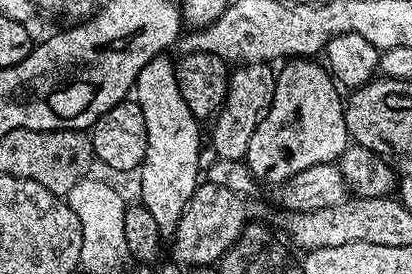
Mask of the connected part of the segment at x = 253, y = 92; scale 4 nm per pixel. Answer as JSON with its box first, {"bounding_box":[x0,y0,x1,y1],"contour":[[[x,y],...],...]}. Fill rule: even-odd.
{"bounding_box":[212,62,277,162],"contour":[[[245,62],[231,71],[228,80],[228,94],[224,104],[215,115],[212,126],[212,150],[216,158],[225,158],[239,162],[247,159],[250,148],[250,136],[262,124],[272,106],[272,97],[276,87],[277,71],[267,62]]]}

